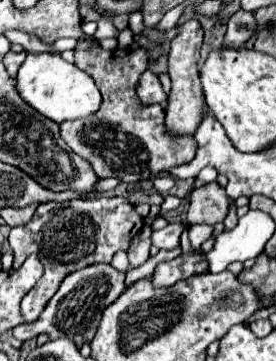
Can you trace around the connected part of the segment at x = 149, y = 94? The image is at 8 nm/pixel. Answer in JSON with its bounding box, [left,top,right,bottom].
[137,71,167,107]

